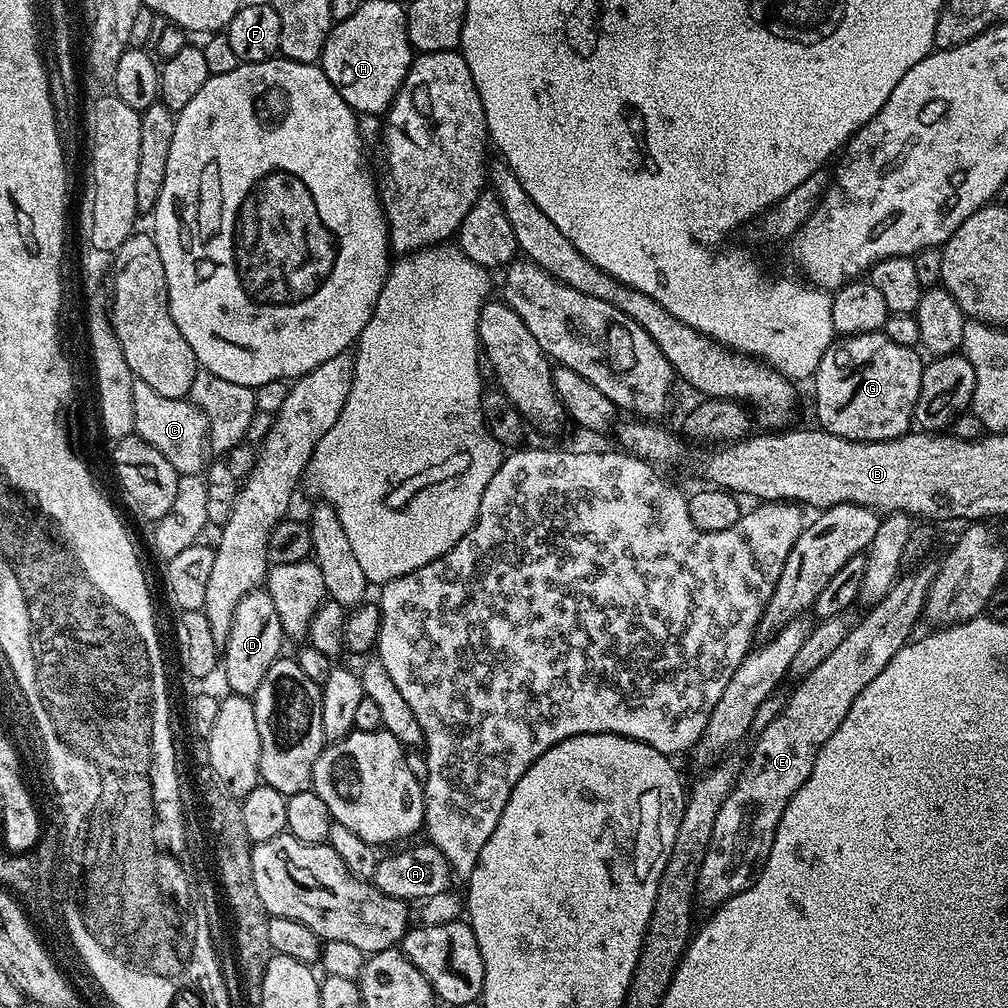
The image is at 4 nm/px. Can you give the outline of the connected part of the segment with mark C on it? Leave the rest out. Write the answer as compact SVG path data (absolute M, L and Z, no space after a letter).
M133 379L134 386L134 422L135 435L141 436L146 443L154 446L170 466L181 474L196 474L201 471L204 459L210 456L208 443L208 423L202 410L196 407L191 400L185 398L162 398L158 390L146 386L146 382Z

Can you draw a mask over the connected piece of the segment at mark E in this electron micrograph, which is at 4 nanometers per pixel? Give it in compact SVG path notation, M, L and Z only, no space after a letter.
M916 566L905 571L897 579L892 589L885 597L873 605L866 616L860 616L856 625L842 638L842 646L837 646L834 654L826 658L810 674L799 677L796 689L788 694L784 701L784 708L765 728L759 729L760 737L748 756L748 761L743 761L740 776L736 785L730 790L726 802L718 810L718 818L714 818L714 834L710 838L710 846L706 850L706 859L702 862L702 870L698 872L698 886L696 887L696 902L701 909L715 910L721 904L725 904L730 898L737 896L742 890L746 890L756 879L763 863L768 859L772 849L772 839L778 830L778 822L782 822L782 814L794 798L794 794L810 778L814 770L814 762L822 750L824 743L842 726L842 718L850 714L850 706L854 706L854 698L886 670L888 663L902 650L904 645L913 639L912 631L916 623L921 623L924 615L924 603L928 600L928 591L932 585L932 579L936 576L937 569L929 566Z

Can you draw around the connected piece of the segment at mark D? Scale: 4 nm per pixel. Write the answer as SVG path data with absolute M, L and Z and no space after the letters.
M268 591L246 594L246 598L238 602L238 610L234 610L228 641L222 646L222 672L224 668L227 691L237 696L255 697L258 686L262 686L262 678L266 678L266 670L270 670L275 660L281 659L283 644L286 644L286 637L282 622L278 622L278 610L274 610Z

